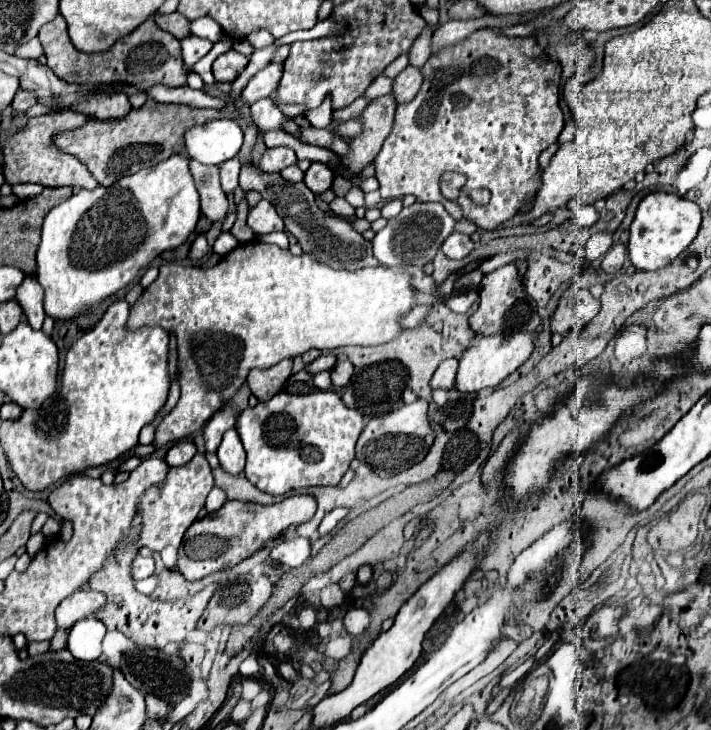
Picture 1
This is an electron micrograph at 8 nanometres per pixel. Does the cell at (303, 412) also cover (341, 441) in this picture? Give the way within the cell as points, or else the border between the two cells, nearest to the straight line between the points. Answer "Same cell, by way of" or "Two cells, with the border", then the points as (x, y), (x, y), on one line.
Same cell, by way of (322, 428)

